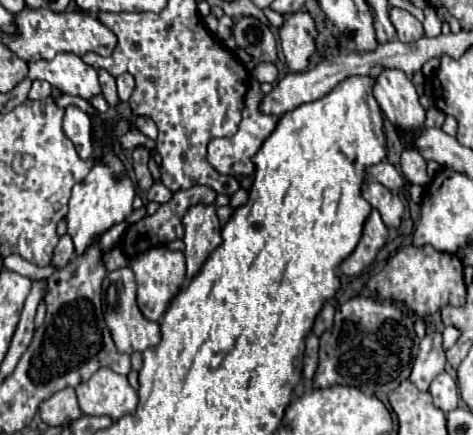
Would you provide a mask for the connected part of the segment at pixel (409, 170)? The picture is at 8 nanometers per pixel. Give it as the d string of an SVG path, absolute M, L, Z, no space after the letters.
M404 150L400 156L400 168L410 184L426 186L430 182L426 174L426 160L418 150Z

